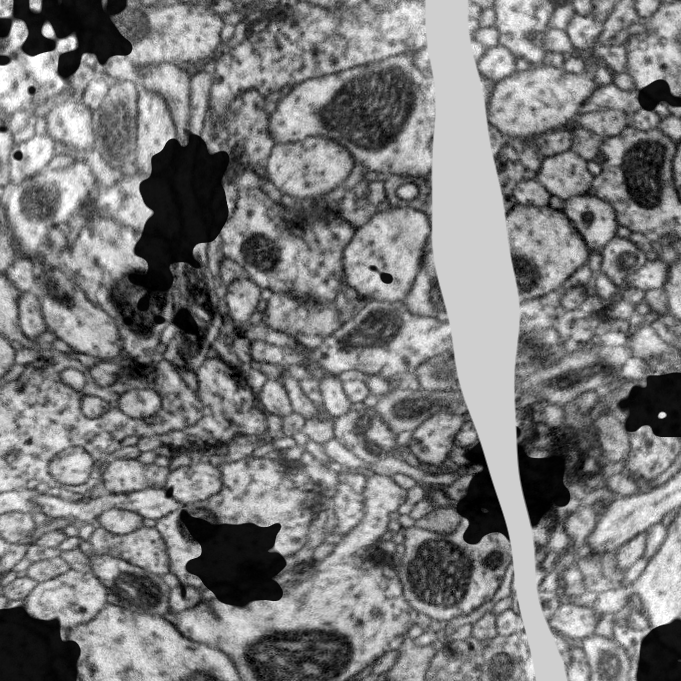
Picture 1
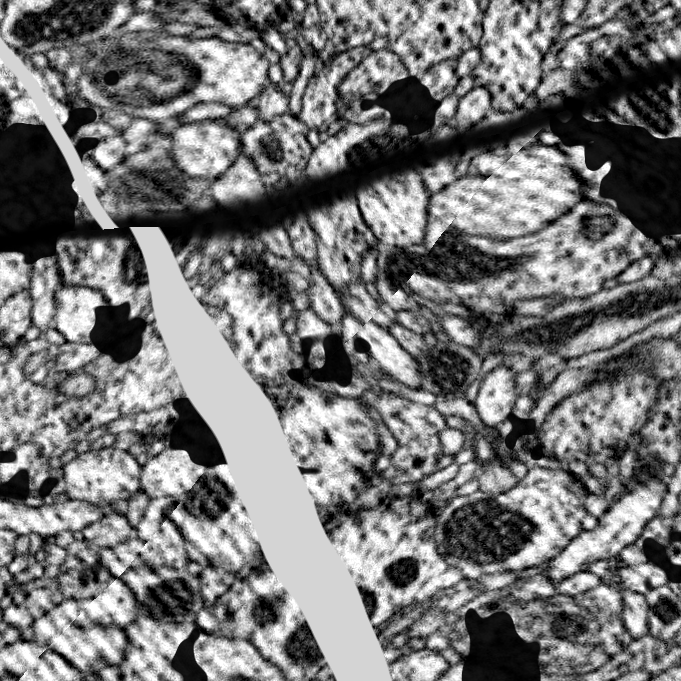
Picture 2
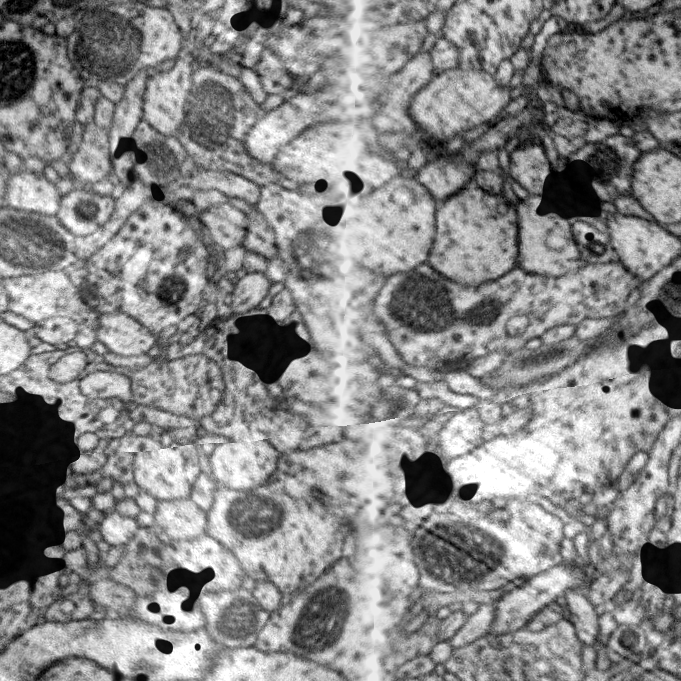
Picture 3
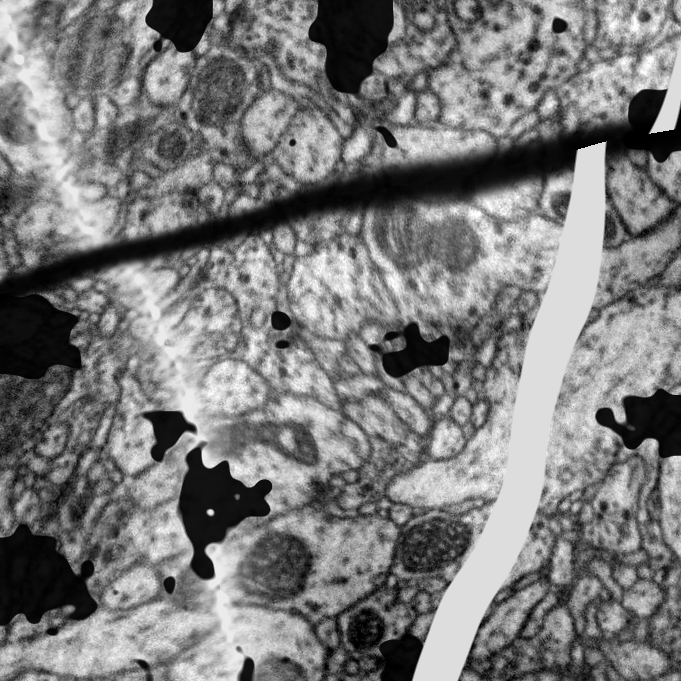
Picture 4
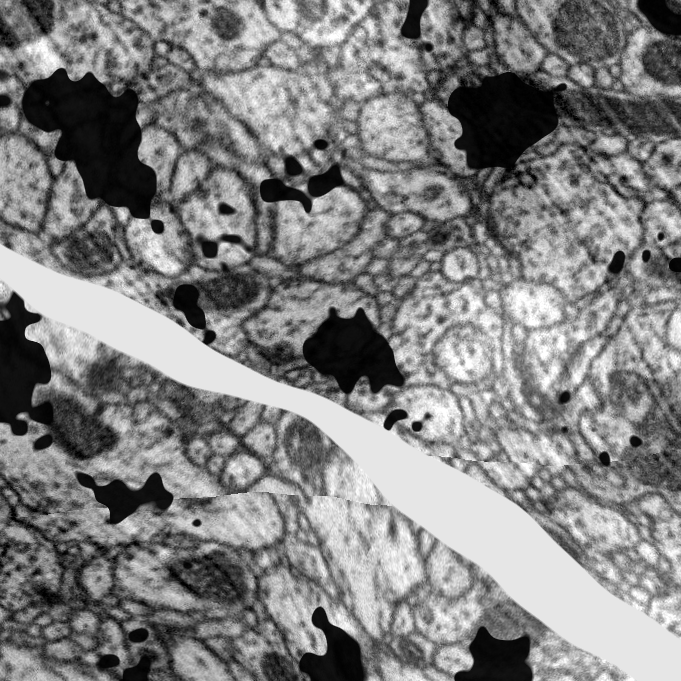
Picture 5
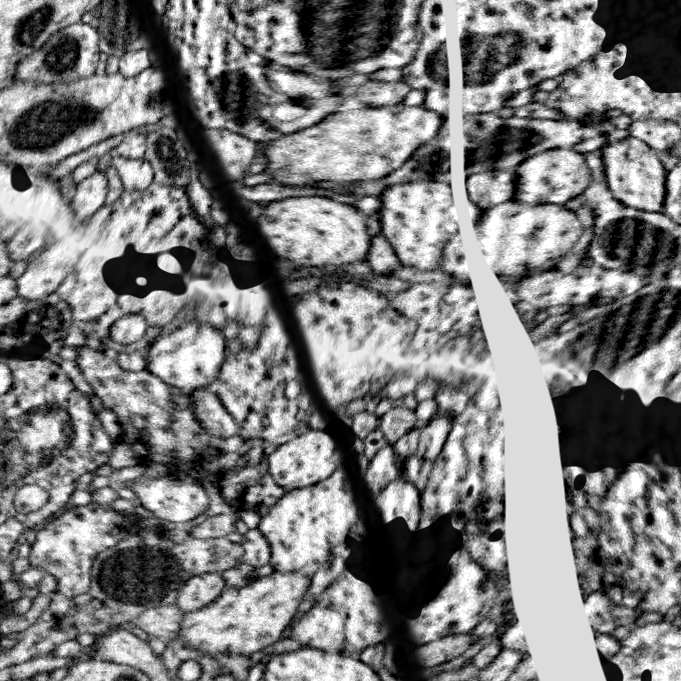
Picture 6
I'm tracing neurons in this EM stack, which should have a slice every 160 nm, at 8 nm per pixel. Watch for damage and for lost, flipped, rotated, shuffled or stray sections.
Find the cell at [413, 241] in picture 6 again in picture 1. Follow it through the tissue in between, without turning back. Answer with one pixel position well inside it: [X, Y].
[536, 251]

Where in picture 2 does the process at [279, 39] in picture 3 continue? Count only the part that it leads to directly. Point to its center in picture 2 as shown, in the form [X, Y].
[379, 73]

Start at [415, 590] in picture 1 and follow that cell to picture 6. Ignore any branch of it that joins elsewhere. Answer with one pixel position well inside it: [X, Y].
[449, 599]

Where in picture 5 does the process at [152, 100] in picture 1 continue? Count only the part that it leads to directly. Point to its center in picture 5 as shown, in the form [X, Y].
[513, 48]

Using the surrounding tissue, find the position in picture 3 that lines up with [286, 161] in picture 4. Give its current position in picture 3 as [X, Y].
[286, 174]

